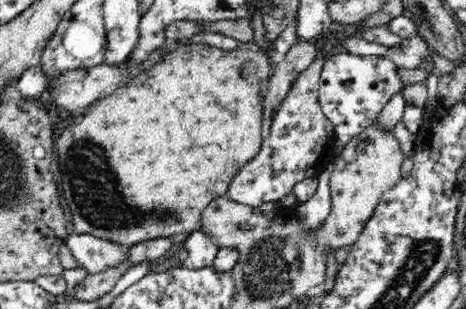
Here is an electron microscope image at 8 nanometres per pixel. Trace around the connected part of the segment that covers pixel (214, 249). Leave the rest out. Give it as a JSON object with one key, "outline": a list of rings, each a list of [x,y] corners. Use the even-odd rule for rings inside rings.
{"outline":[[[201,230],[190,232],[184,238],[183,247],[188,251],[188,266],[195,269],[212,267],[219,250],[215,240]]]}

